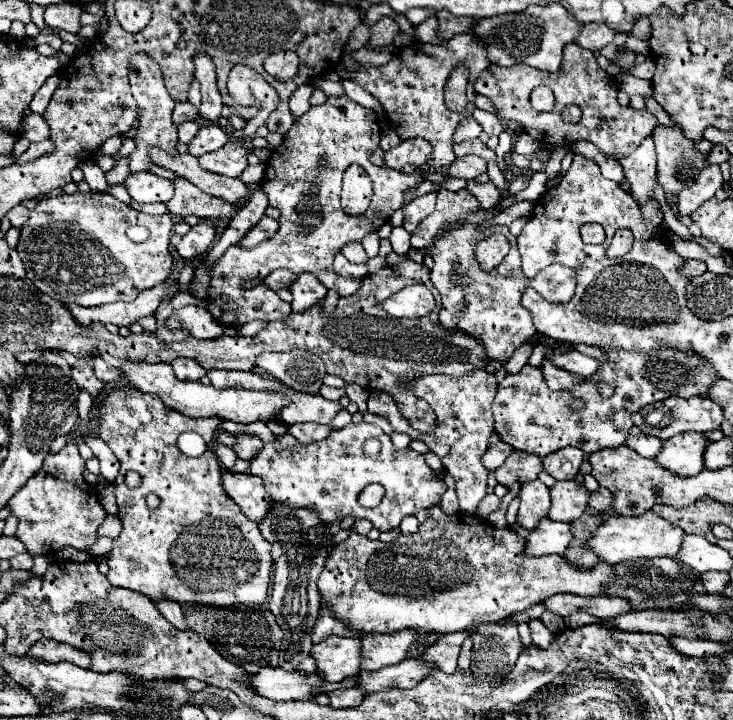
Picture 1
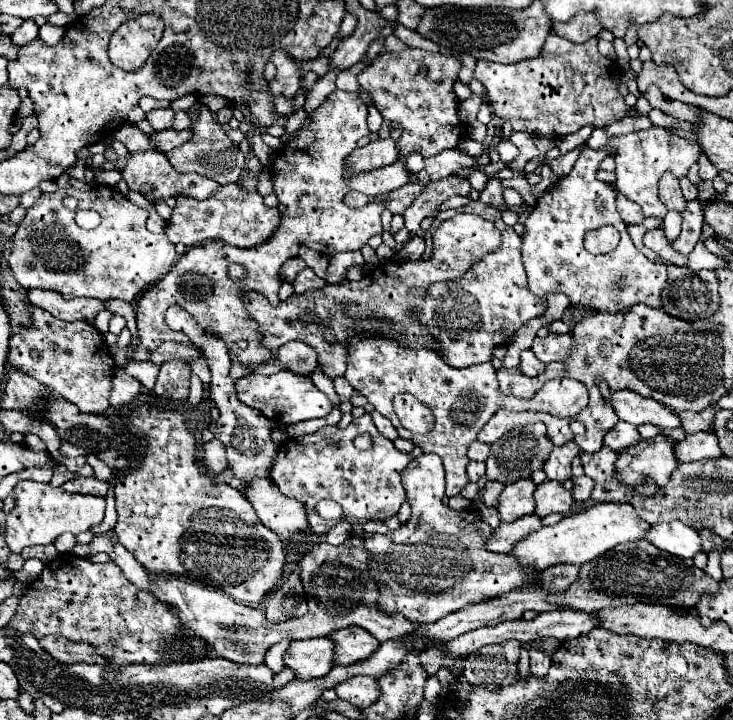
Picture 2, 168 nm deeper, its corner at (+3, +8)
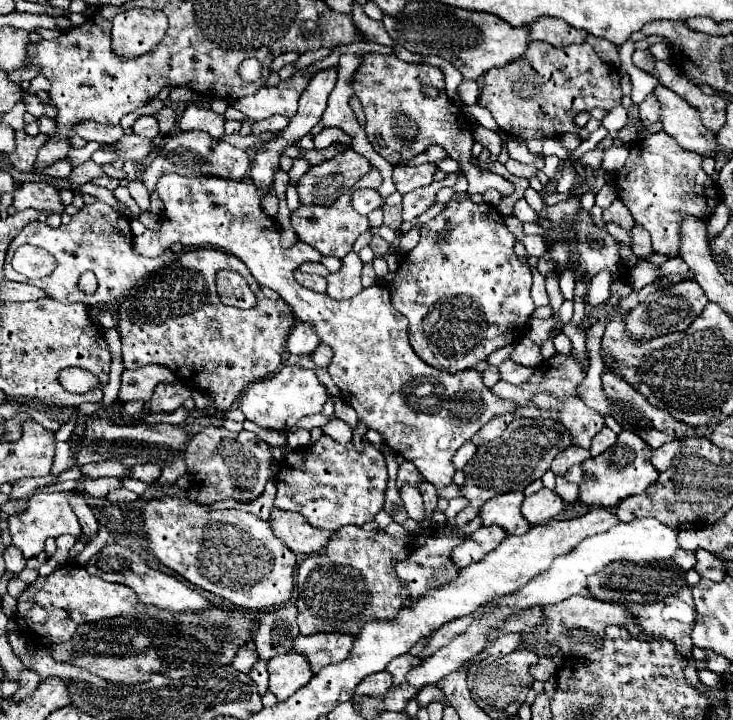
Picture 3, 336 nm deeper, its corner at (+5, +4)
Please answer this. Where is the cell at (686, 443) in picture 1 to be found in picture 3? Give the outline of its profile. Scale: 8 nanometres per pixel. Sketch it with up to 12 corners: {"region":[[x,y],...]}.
{"region":[[621,431],[619,441],[583,461],[579,499],[613,507],[659,477],[651,447]]}

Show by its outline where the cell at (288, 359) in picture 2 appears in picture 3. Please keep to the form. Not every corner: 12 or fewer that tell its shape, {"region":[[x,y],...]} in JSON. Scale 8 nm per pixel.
{"region":[[297,325],[287,349],[293,355],[311,355],[319,337],[311,325]]}

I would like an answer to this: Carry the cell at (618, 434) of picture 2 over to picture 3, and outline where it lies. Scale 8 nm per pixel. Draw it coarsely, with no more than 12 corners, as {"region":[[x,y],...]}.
{"region":[[609,427],[593,437],[591,457],[615,445],[617,433]]}

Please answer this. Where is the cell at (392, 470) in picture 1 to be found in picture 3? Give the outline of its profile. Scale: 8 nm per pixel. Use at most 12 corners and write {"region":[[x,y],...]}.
{"region":[[323,435],[285,455],[275,507],[317,529],[383,509],[383,453]]}

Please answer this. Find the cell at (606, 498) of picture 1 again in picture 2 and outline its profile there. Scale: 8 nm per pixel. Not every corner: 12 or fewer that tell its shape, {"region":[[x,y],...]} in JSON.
{"region":[[587,475],[571,477],[575,501],[591,497],[593,479]]}

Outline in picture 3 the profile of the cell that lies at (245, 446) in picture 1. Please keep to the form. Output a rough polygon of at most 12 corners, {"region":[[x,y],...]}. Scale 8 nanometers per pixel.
{"region":[[209,426],[187,443],[197,503],[251,501],[273,477],[255,433]]}

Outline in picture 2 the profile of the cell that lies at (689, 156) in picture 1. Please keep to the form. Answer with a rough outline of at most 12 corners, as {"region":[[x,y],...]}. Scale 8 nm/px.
{"region":[[671,173],[659,181],[659,197],[667,209],[683,211],[687,201]]}

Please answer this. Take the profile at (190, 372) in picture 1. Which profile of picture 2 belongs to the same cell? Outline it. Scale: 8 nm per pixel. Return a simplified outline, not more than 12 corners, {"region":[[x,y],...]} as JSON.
{"region":[[189,363],[161,365],[153,391],[163,399],[185,401]]}

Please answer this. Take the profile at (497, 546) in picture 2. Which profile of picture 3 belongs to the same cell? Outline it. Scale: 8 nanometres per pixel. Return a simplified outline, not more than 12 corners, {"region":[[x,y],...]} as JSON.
{"region":[[481,527],[453,549],[453,563],[481,561],[507,537],[499,527]]}

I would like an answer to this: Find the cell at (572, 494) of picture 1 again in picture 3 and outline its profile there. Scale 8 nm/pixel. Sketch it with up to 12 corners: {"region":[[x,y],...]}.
{"region":[[549,489],[525,497],[523,517],[531,525],[551,521],[563,499]]}

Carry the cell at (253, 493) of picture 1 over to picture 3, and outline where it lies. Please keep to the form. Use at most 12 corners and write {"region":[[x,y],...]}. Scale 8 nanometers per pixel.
{"region":[[271,509],[269,525],[293,553],[321,551],[333,533],[301,513]]}

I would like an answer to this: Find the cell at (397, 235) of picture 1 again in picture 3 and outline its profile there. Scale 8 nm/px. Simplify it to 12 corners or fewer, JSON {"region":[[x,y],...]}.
{"region":[[401,193],[387,197],[383,223],[393,231],[401,227]]}

